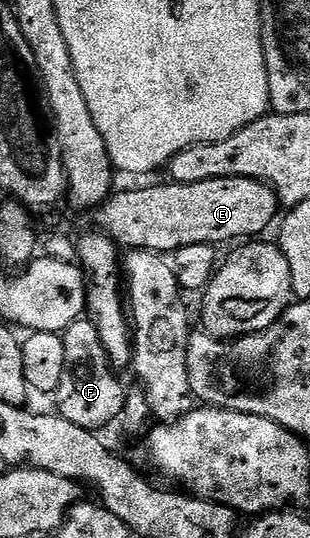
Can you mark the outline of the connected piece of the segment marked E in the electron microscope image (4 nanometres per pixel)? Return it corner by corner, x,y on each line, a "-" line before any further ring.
211,178
209,181
201,181
201,182
193,182
193,183
172,183
170,181
164,182
165,185
164,187
139,187
136,189
136,191
123,191
120,193
115,193
112,194
111,198
107,200
106,203
102,204
102,206
100,206
98,208
97,214
99,214
99,227
98,230
100,232
102,232
102,234
109,236
109,238
111,240
113,240
113,242
115,242
115,244
117,244
120,248
123,249
138,249
141,251
158,251
160,253
174,253
176,251
180,251
181,249
185,249
185,245
197,245
198,243
209,243
212,245
220,245
219,243
227,243
230,241
230,239
239,239
239,240
235,240
235,241
241,241
244,239
251,239
257,236
260,236
260,233
262,233
262,231
264,231
265,227
267,227
267,225
269,225
269,223
271,223
271,221
273,219
278,218
280,209
281,209
281,204
280,201
278,199
278,195
276,194
276,192
274,190
272,190
272,188
266,184
266,183
262,183
260,182
258,179
251,179
251,178

